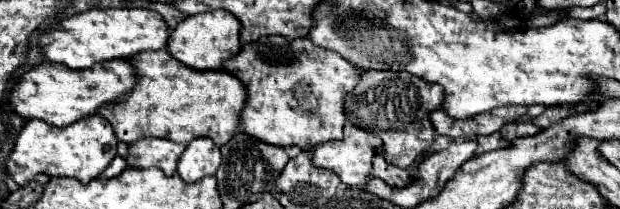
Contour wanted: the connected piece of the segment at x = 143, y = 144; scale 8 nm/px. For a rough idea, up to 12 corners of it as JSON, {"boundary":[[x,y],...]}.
{"boundary":[[159,137],[129,145],[127,165],[177,171],[183,143]]}

